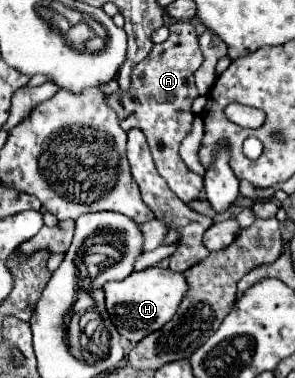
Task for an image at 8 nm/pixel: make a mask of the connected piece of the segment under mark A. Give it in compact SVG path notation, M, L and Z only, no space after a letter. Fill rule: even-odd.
M177 21L169 27L167 41L163 41L161 45L153 45L149 55L133 67L129 89L117 89L115 93L105 95L105 103L117 113L119 123L125 131L143 131L159 175L167 181L169 189L185 203L197 199L199 191L203 189L203 179L191 173L177 153L179 143L185 139L193 123L191 103L199 95L197 89L193 89L193 73L201 63L203 55L199 49L195 27L189 21Z

